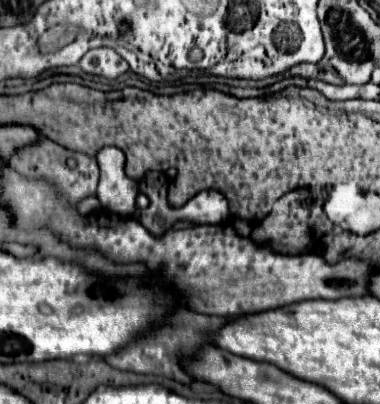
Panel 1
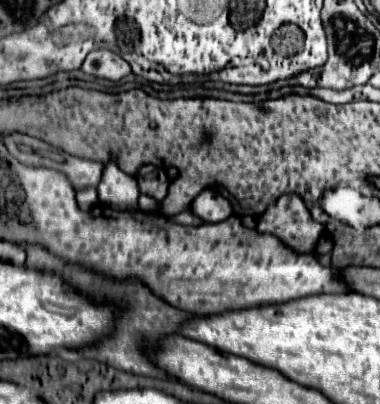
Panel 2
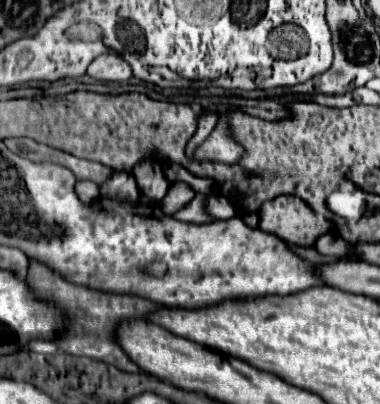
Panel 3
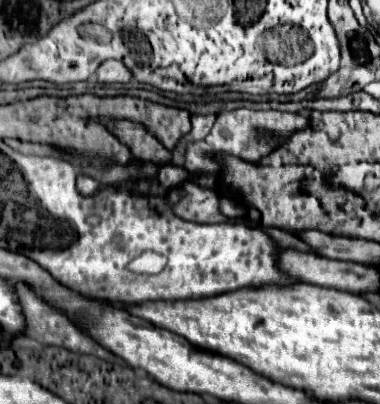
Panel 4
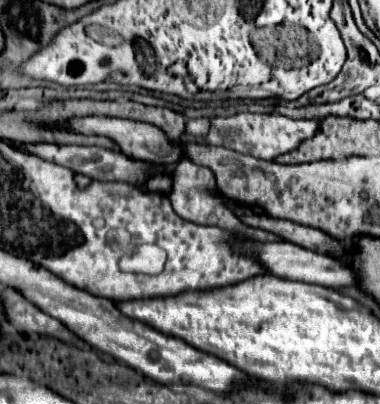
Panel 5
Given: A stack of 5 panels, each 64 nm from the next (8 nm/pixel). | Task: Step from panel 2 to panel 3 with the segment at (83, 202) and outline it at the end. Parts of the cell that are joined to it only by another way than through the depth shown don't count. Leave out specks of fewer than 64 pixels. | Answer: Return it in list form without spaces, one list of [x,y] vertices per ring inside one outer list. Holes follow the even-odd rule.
[[[78,182],[76,184],[76,194],[84,204],[90,204],[92,200],[98,198],[98,184],[92,182]]]

